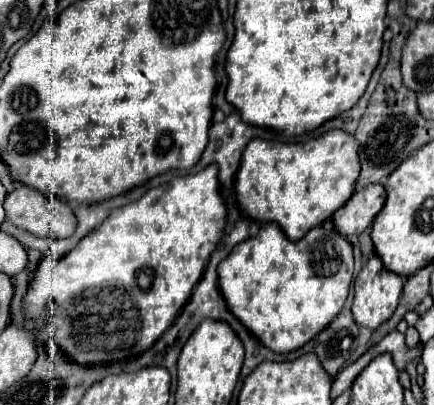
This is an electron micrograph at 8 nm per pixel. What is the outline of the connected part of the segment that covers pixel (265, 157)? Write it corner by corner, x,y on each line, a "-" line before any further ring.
330,130
299,143
252,139
236,174
238,204
250,218
278,222
290,240
300,240
354,194
354,184
360,176
358,148
356,138
346,130

